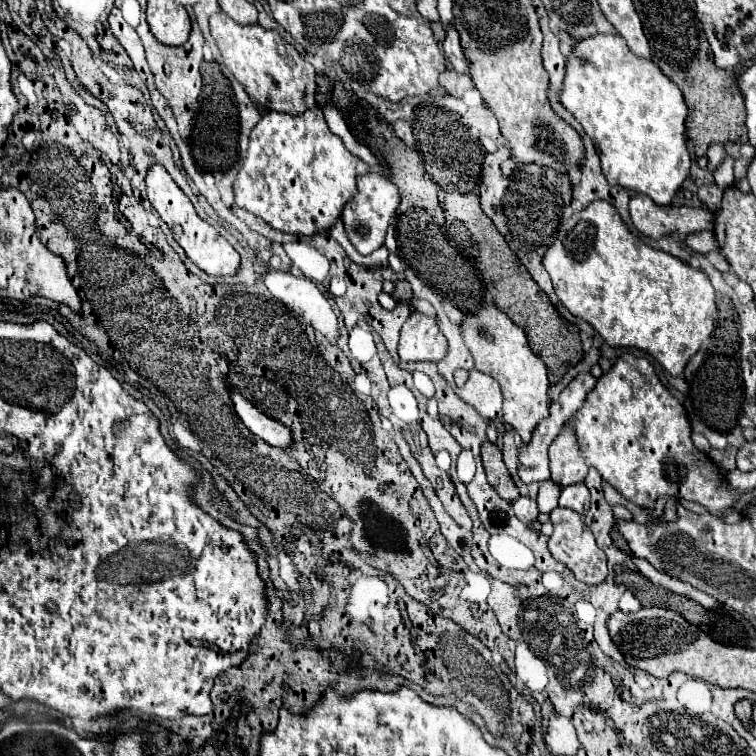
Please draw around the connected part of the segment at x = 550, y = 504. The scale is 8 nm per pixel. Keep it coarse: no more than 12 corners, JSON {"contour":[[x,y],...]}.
{"contour":[[552,481],[538,491],[540,513],[558,507],[560,489]]}

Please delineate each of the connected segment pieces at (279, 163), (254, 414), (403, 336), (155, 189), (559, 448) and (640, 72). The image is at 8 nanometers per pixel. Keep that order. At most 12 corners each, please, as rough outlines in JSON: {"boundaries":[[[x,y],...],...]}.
{"boundaries":[[[319,106],[270,111],[234,183],[238,207],[314,237],[368,165]],[[232,393],[238,417],[256,437],[278,449],[296,445],[286,425]],[[412,313],[400,331],[402,361],[440,361],[446,337],[434,319]],[[164,167],[146,191],[178,245],[204,273],[230,277],[240,255]],[[574,429],[550,445],[550,471],[558,487],[586,479],[588,465]],[[618,35],[580,41],[562,105],[610,185],[670,205],[682,91]]]}

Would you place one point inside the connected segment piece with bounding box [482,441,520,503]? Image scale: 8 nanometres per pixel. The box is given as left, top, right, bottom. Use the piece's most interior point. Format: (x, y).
(498, 475)

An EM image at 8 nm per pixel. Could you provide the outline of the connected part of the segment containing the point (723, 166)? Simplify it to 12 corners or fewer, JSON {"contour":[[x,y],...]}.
{"contour":[[734,157],[726,159],[712,171],[716,185],[732,185]]}

